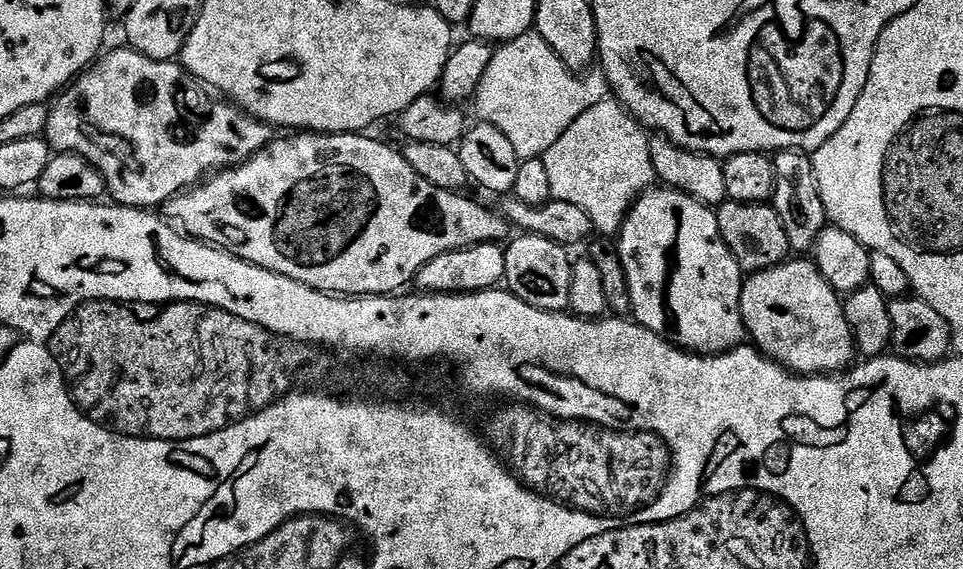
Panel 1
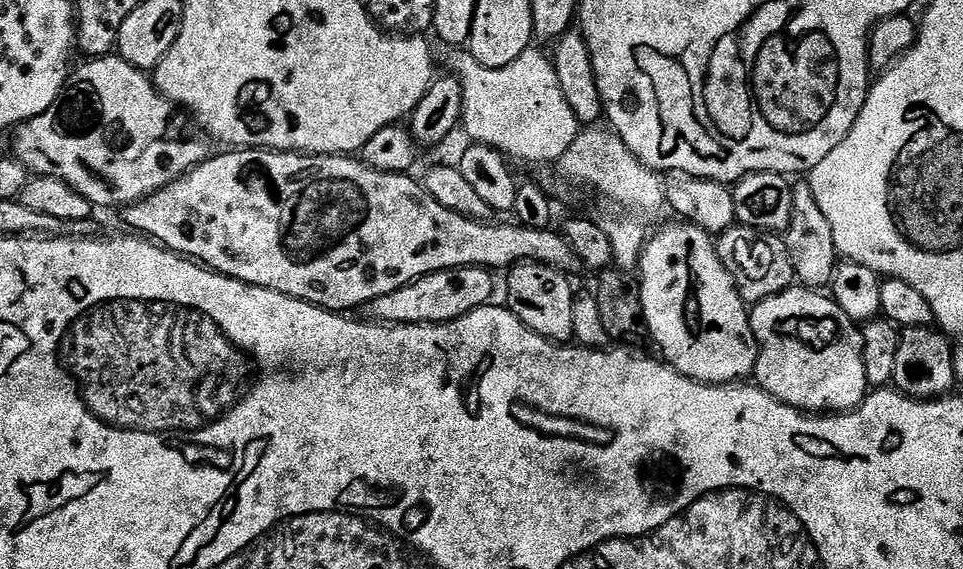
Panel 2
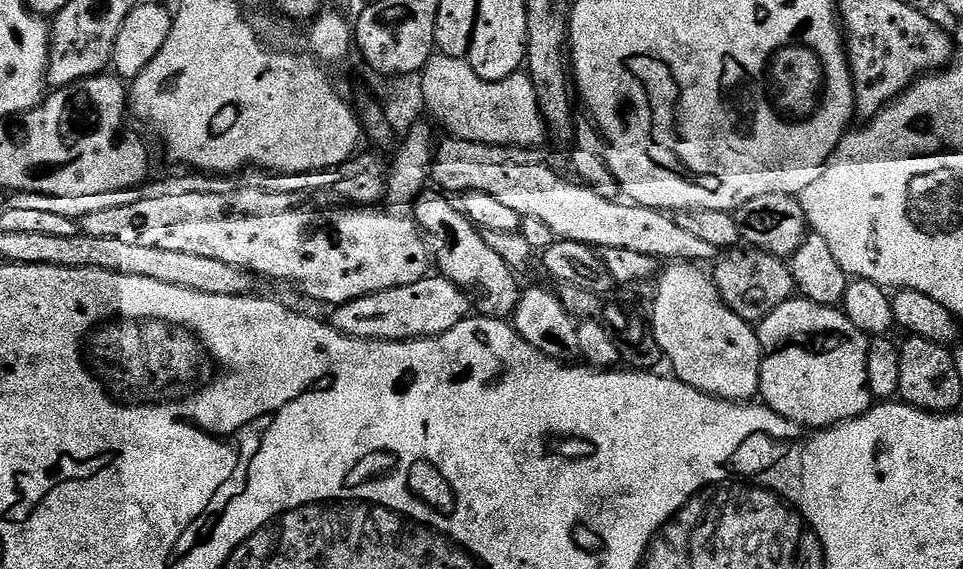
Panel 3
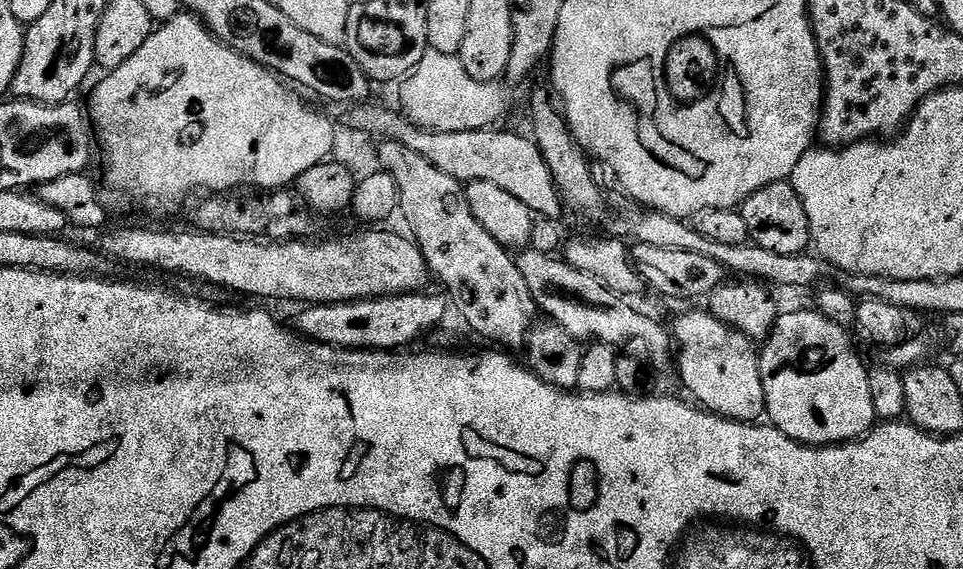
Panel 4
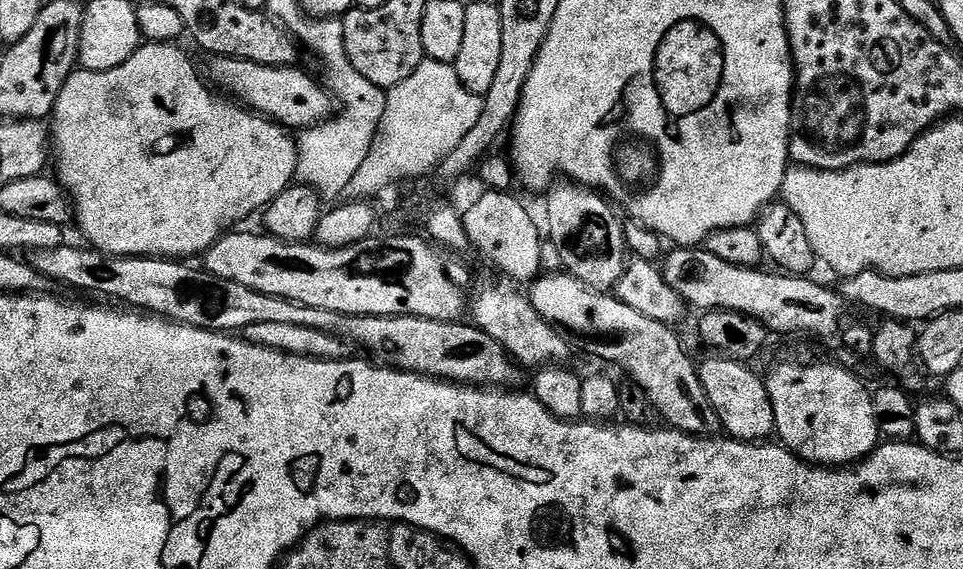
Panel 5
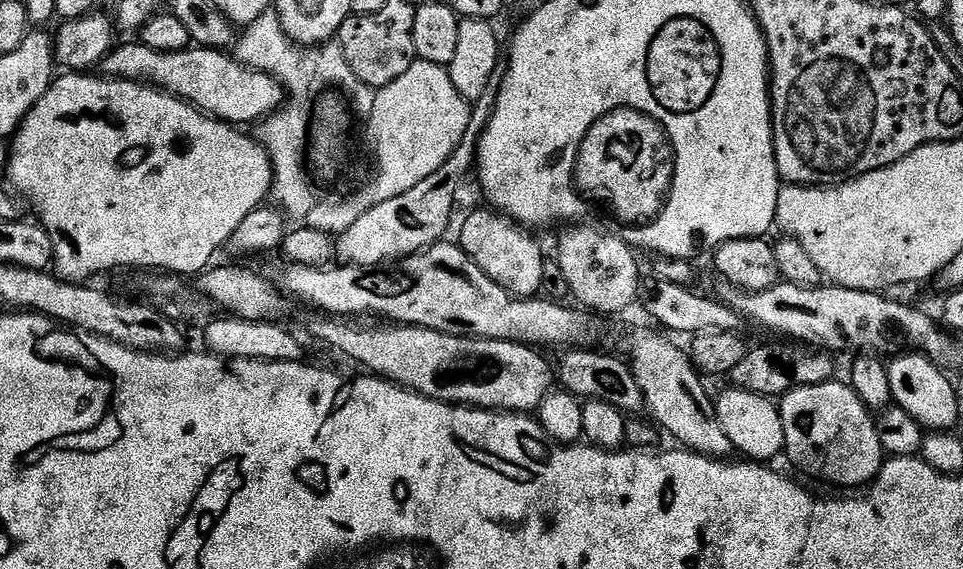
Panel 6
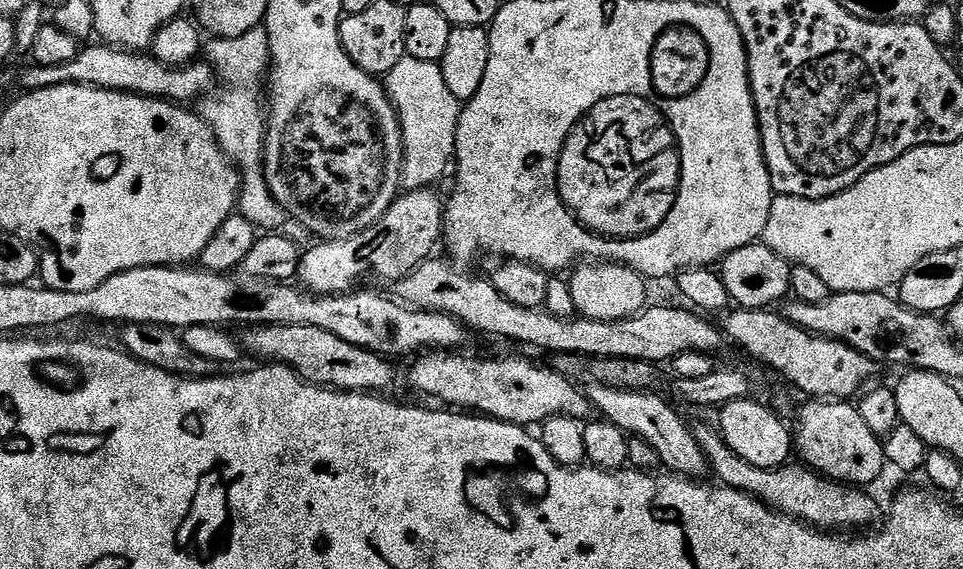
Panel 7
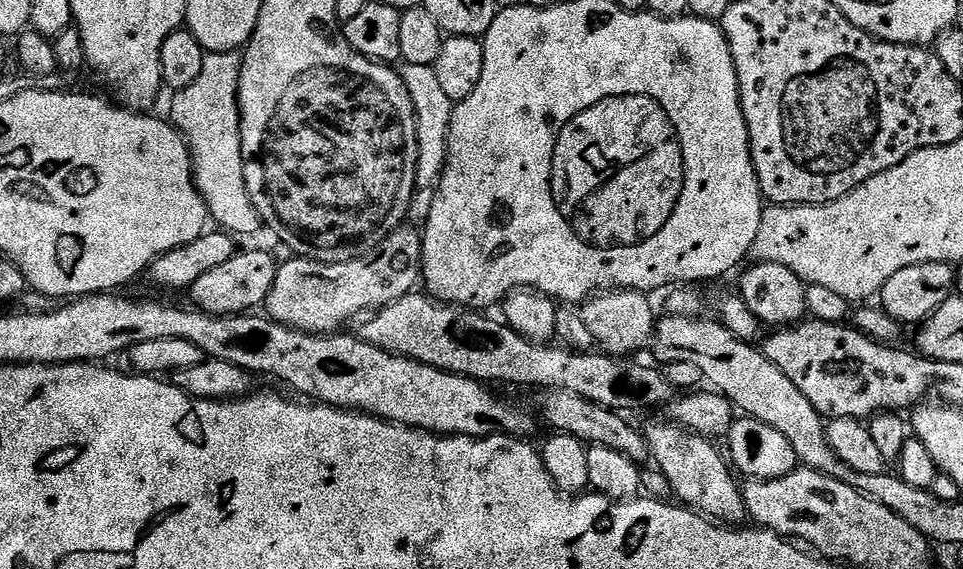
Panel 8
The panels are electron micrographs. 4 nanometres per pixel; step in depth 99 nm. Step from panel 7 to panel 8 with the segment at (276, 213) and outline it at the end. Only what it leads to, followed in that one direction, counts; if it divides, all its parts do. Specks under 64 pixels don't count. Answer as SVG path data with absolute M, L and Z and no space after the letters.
M239 51L235 52L209 52L202 62L202 74L190 82L190 86L179 89L172 100L171 123L176 125L178 131L183 132L188 149L192 151L192 175L202 198L208 204L208 214L213 221L216 220L223 231L233 237L252 236L261 231L262 221L250 194L246 190L244 177L244 159L242 158L242 138L240 137L240 104L238 102L238 78L240 77Z

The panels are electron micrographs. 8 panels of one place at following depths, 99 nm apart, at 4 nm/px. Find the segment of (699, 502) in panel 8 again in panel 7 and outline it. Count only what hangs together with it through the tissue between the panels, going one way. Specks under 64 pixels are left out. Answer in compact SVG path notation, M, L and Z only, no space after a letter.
M595 382L589 385L586 388L586 395L593 409L603 419L622 429L629 437L637 436L650 442L650 446L654 446L654 454L658 454L661 465L669 473L689 478L704 478L709 475L708 459L702 446L698 446L698 438L693 427L689 427L656 390L627 392L621 388Z

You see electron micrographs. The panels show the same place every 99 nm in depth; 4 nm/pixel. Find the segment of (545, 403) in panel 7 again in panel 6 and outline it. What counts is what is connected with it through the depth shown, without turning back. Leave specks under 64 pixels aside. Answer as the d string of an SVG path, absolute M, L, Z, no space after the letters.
M312 314L305 322L304 328L320 344L329 344L336 352L341 352L344 356L349 356L356 364L361 364L361 369L367 370L377 378L390 380L394 384L399 384L401 388L407 388L409 392L418 392L421 396L426 396L430 400L441 400L443 404L459 404L470 408L487 408L494 412L519 412L521 414L532 414L539 409L540 403L548 396L554 388L554 368L548 365L548 360L543 351L527 344L515 344L513 340L495 340L494 338L482 338L481 336L452 336L449 332L435 332L429 328L418 328L415 326L384 326L388 328L359 328L348 318L329 318L324 314Z

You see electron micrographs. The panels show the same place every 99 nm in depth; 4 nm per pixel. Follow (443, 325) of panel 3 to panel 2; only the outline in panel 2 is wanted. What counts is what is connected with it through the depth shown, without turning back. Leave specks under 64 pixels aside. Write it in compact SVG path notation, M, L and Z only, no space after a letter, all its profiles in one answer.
M473 266L471 268L448 268L444 272L432 272L428 276L419 276L412 284L402 286L382 298L372 301L370 311L377 321L385 324L444 324L447 320L456 320L473 312L475 308L485 307L495 290L496 284L492 281L493 273L487 268Z

